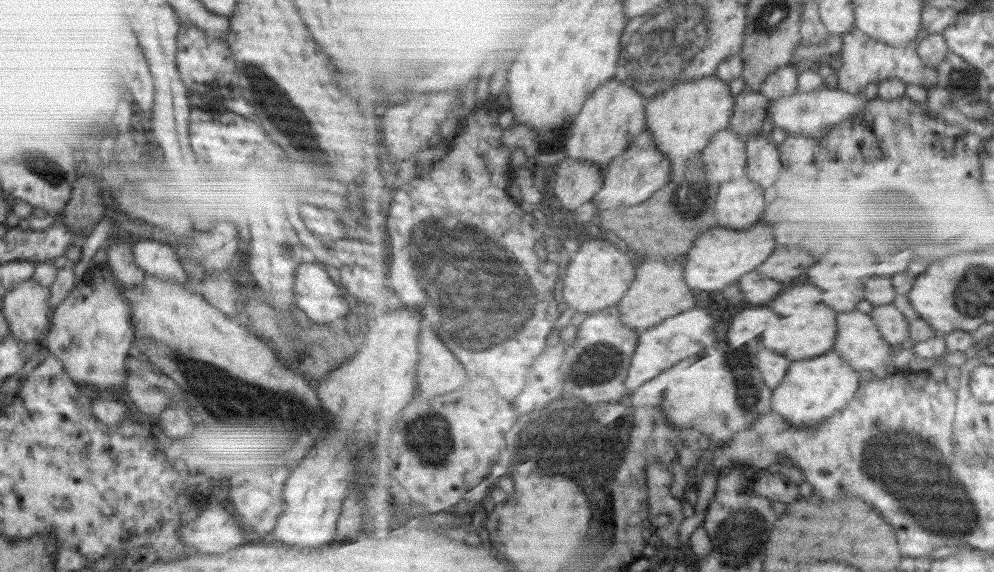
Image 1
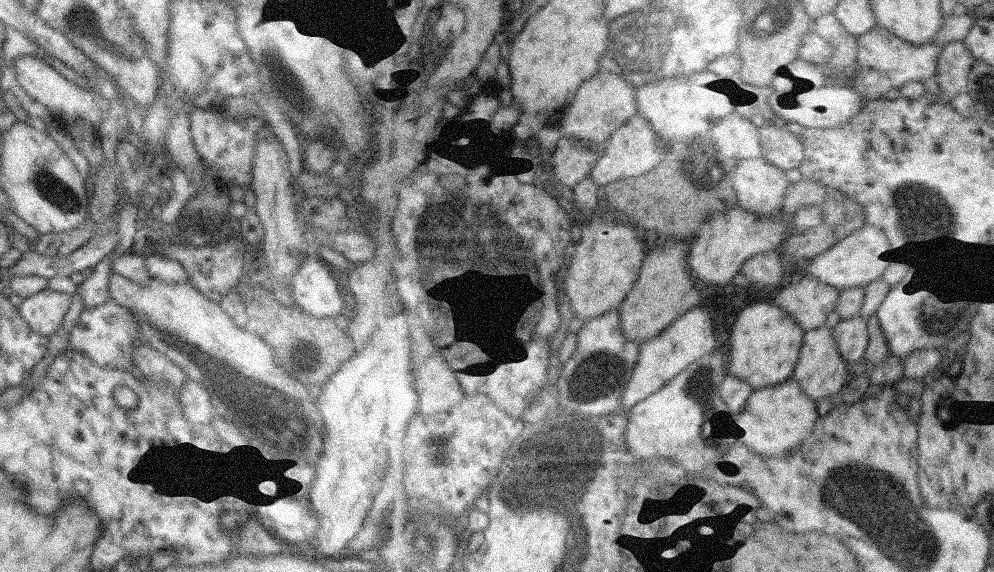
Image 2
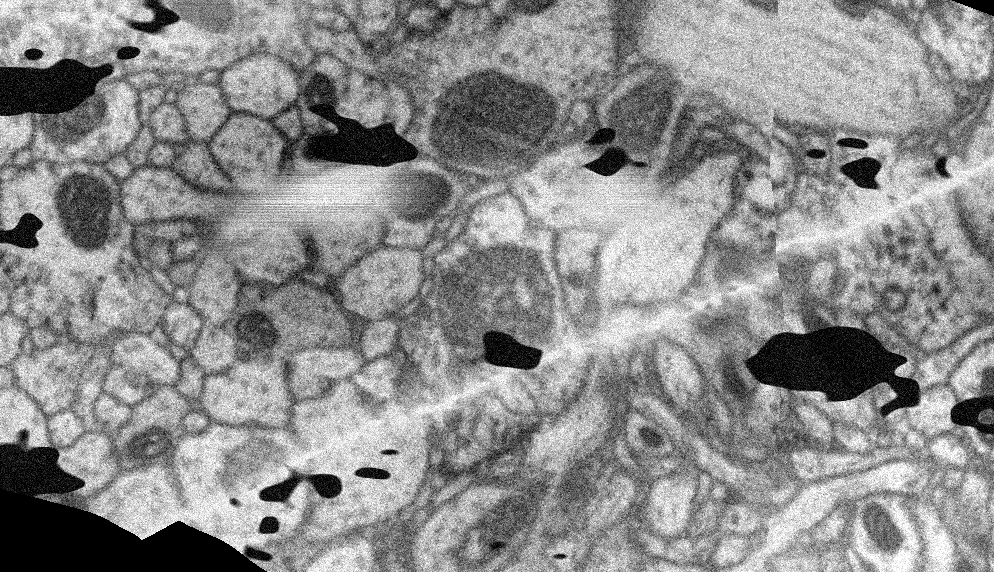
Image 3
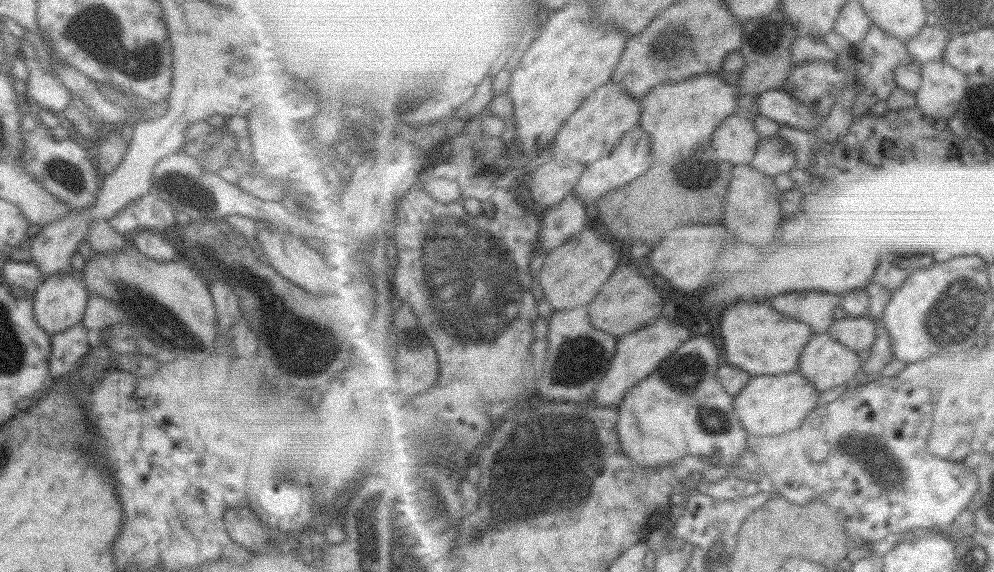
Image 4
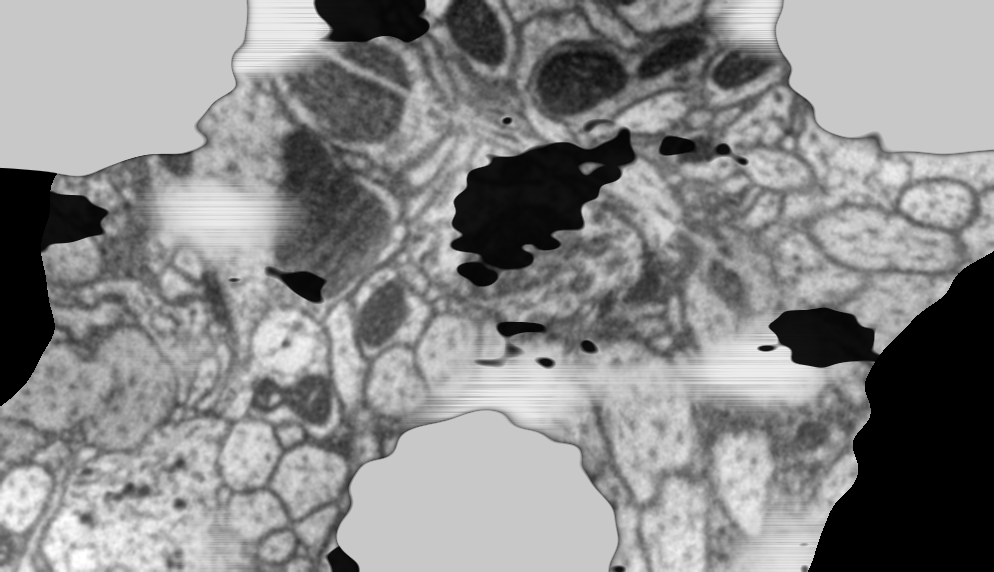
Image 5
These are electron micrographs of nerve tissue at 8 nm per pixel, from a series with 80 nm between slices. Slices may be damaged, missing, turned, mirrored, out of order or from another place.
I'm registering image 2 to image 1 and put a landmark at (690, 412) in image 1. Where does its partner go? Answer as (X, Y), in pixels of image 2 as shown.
(660, 439)

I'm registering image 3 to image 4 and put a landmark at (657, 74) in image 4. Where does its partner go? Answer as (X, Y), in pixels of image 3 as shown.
(279, 440)

